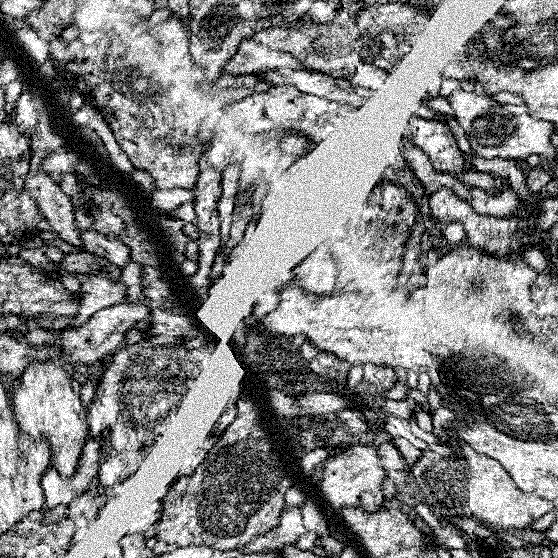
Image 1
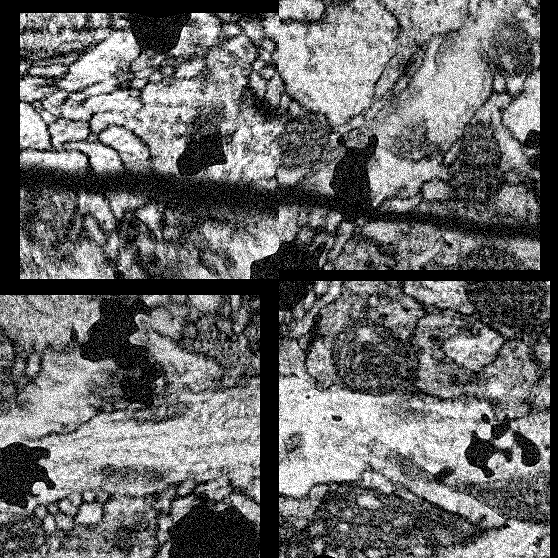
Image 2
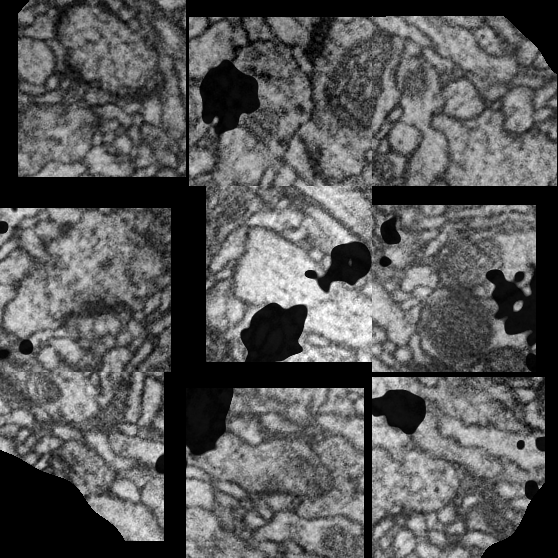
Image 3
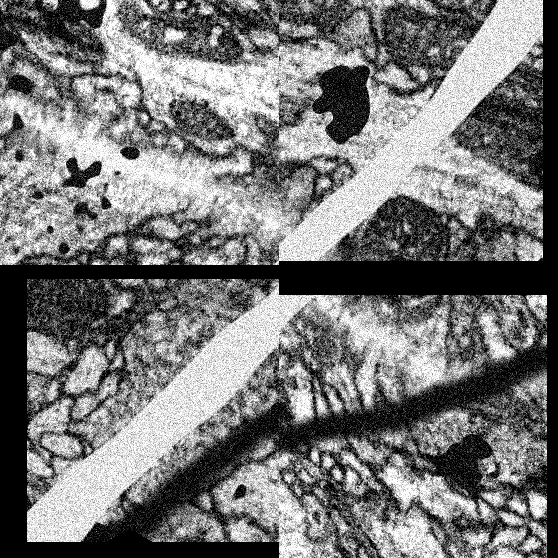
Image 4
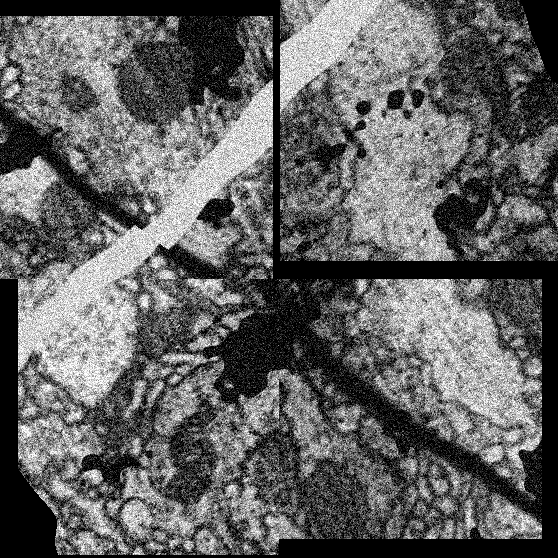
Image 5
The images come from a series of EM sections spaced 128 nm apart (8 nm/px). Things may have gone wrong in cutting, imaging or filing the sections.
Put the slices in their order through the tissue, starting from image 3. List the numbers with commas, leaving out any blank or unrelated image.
3, 1, 5, 2, 4

